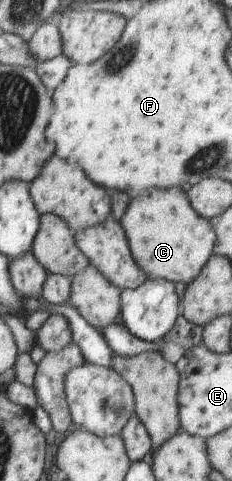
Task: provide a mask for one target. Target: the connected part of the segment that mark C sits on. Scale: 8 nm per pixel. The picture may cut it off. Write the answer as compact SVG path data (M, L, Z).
M180 186L172 188L149 188L137 197L132 197L120 219L120 225L127 235L128 248L137 265L146 273L149 280L192 282L203 269L208 257L215 252L216 234L211 223L192 208L187 193Z

